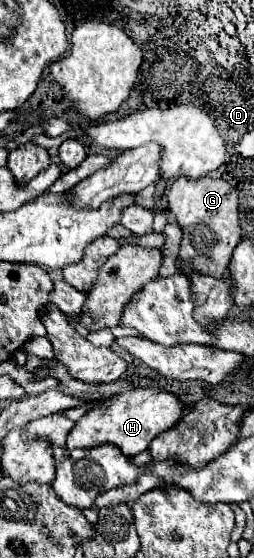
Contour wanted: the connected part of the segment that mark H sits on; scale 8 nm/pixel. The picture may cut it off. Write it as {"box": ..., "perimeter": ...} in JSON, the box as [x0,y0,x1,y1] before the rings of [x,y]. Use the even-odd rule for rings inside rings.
{"box":[67,387,183,457],"perimeter":[[[147,387],[147,389],[131,389],[121,395],[115,395],[111,399],[105,399],[101,407],[93,407],[89,413],[85,413],[73,427],[73,431],[67,437],[69,449],[93,449],[99,445],[115,445],[119,447],[127,457],[135,457],[137,453],[149,449],[149,443],[163,431],[175,427],[183,417],[183,403],[169,391]]]}

